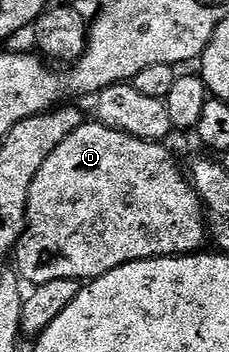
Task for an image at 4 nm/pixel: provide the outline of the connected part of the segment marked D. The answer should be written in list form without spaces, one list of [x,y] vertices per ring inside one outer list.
[[[84,123],[36,171],[28,195],[26,232],[16,246],[17,272],[31,286],[53,280],[89,283],[121,265],[153,257],[184,257],[197,253],[208,241],[208,217],[199,197],[178,161],[157,141],[145,141],[110,129],[101,123]]]

